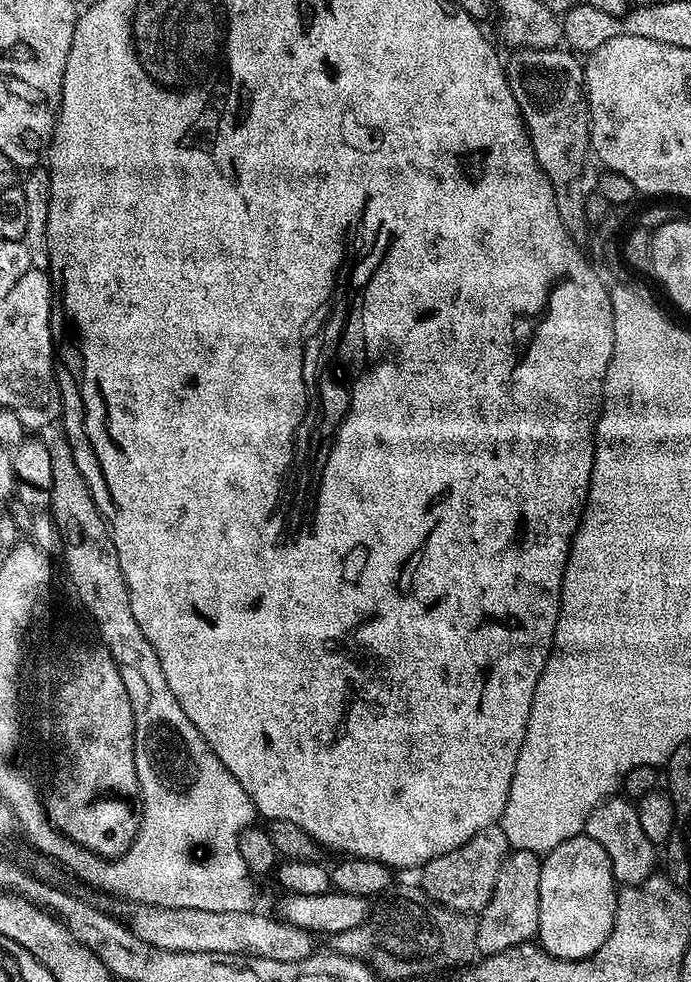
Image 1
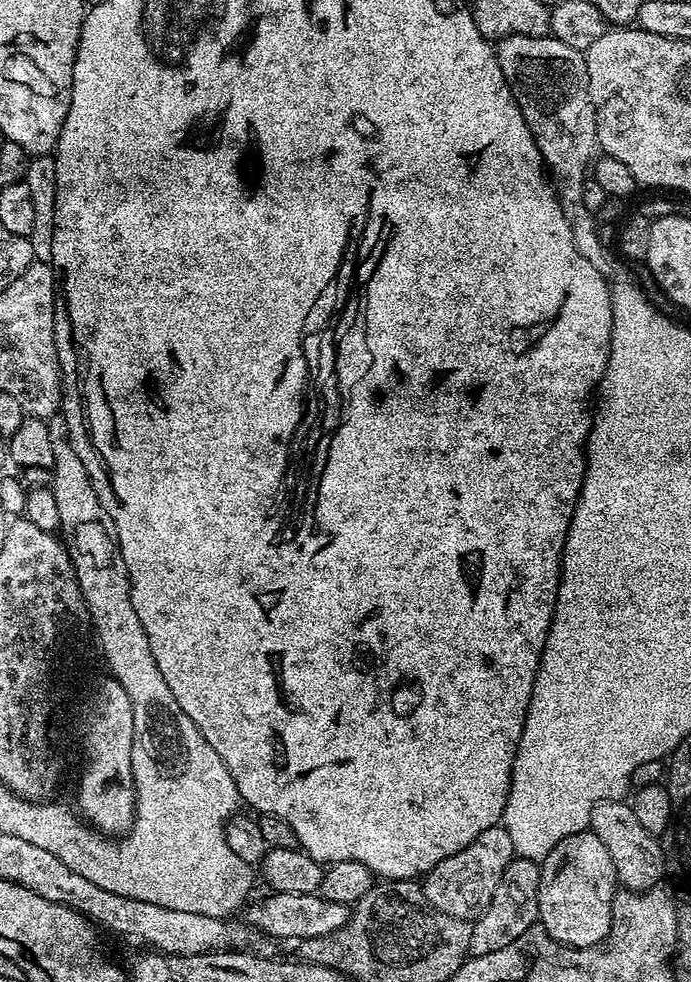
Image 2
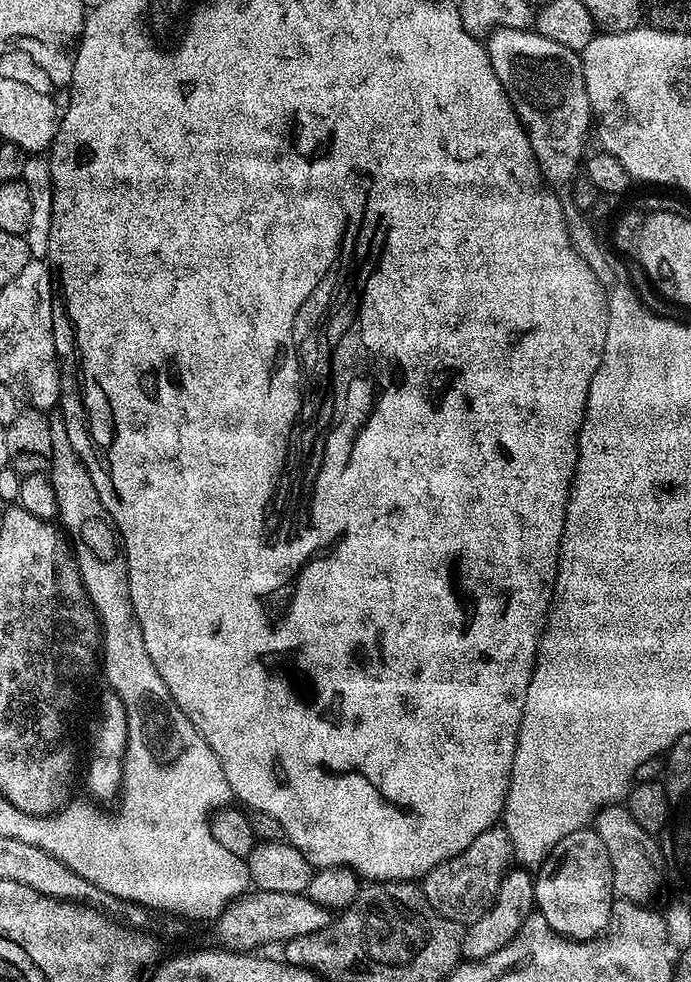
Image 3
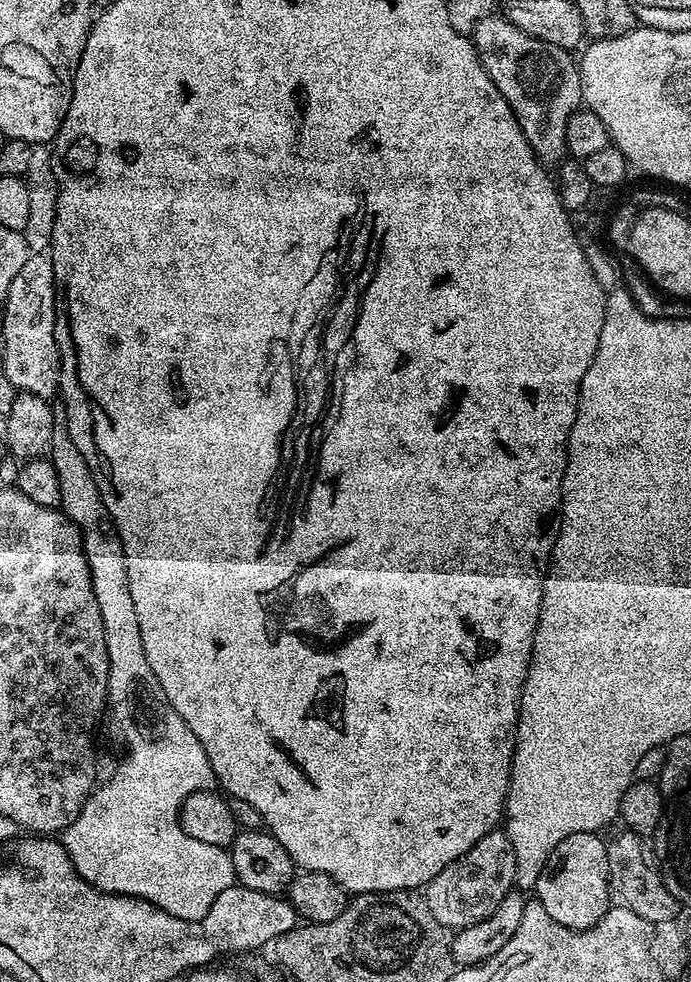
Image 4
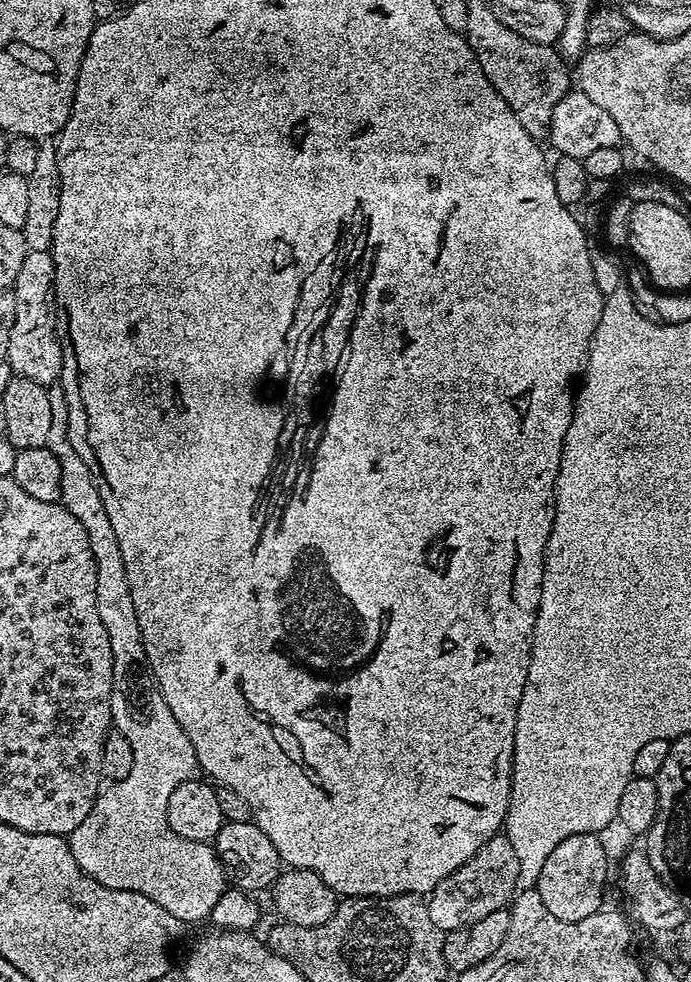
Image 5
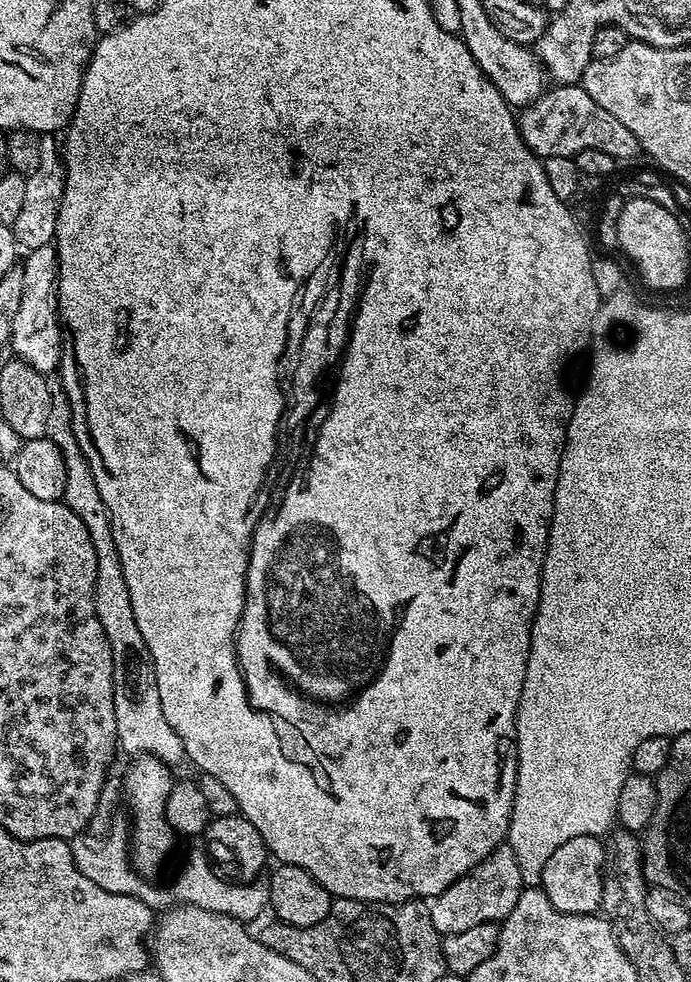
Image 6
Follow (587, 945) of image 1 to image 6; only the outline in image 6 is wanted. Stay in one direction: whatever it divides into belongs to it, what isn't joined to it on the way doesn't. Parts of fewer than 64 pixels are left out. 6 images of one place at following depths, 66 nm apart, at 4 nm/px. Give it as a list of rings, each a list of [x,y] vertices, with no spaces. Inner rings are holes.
[[[599,836],[570,838],[570,842],[562,842],[562,846],[558,846],[554,854],[550,854],[546,866],[542,866],[542,878],[539,882],[539,887],[544,889],[546,898],[550,898],[554,910],[579,916],[599,913],[604,885],[605,859],[606,844]]]

